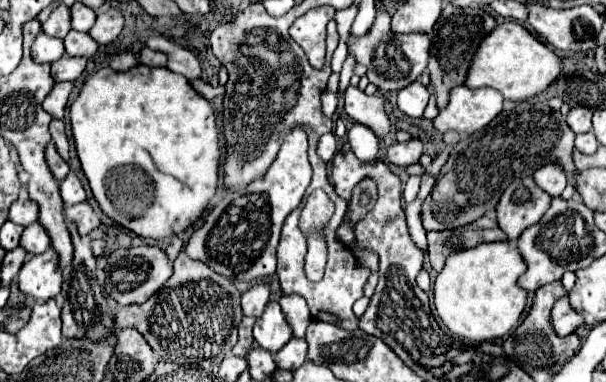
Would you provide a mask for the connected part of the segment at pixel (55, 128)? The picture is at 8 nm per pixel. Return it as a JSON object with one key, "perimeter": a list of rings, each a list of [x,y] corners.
{"perimeter":[[[53,119],[49,123],[49,133],[51,133],[61,157],[65,161],[69,161],[69,143],[67,143],[67,135],[65,135],[65,123],[61,119]]]}

